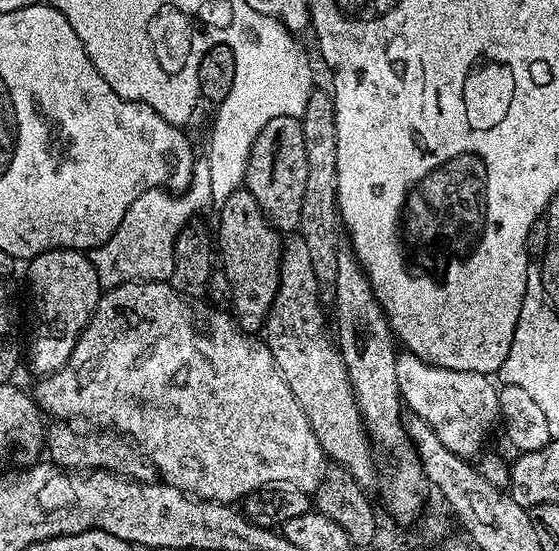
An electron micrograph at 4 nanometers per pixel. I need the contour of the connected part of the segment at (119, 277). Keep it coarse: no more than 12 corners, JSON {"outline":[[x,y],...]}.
{"outline":[[209,160],[146,190],[88,253],[102,289],[168,281],[176,238],[212,203]]}

